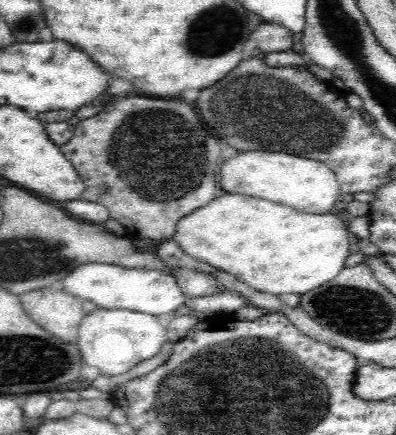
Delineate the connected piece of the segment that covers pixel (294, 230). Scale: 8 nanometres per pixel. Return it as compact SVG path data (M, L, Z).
M222 195L215 197L206 207L197 209L194 215L182 219L174 239L182 244L189 255L231 273L256 291L275 296L282 293L302 296L308 291L322 287L346 268L346 259L351 255L350 241L355 236L349 230L348 222L346 214L334 211L305 212L264 199L252 199L244 195Z

